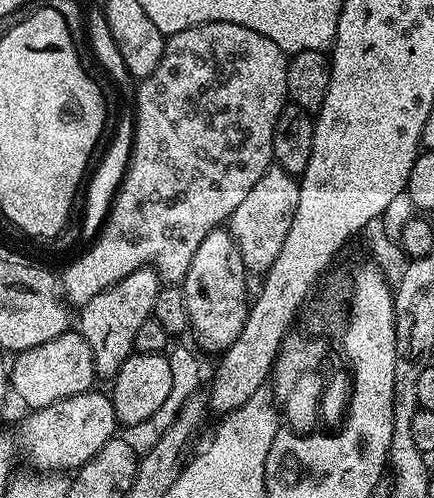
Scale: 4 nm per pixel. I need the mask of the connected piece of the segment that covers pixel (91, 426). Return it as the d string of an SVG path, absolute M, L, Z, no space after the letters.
M99 388L58 400L41 410L32 410L20 422L20 450L40 472L75 472L86 465L101 448L117 437L114 404Z

